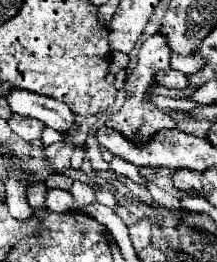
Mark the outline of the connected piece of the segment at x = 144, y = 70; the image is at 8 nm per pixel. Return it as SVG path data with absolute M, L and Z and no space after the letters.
M155 34L155 36L149 36L141 50L137 52L137 66L127 74L125 78L125 84L129 84L127 92L125 92L125 104L121 106L119 112L115 112L111 118L107 118L105 126L107 128L113 128L117 132L121 132L125 138L129 140L149 140L153 138L159 130L165 130L165 128L177 128L177 122L175 118L171 116L171 112L165 112L165 110L159 110L153 102L151 102L151 92L149 92L149 86L155 82L155 74L159 70L169 70L169 58L171 58L171 52L169 52L169 46L167 46L167 40L161 36L161 34Z

